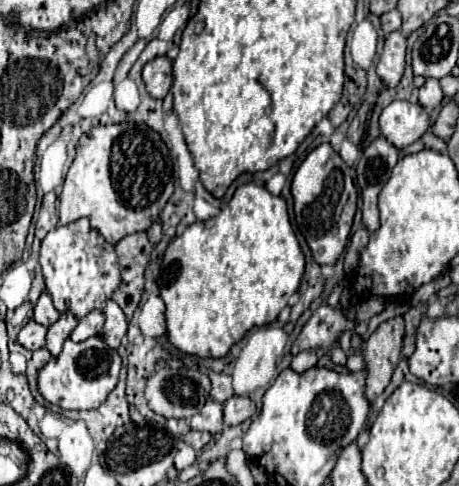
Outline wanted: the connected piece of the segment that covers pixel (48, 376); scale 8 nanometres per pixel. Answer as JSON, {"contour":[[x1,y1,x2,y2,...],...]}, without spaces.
{"contour":[[92,336,84,342,64,342,64,350,58,358,52,358,38,372,38,388,46,402,60,406,62,410,92,410,106,402,108,394,116,386,120,372,120,356,114,348,106,346,100,336]]}

